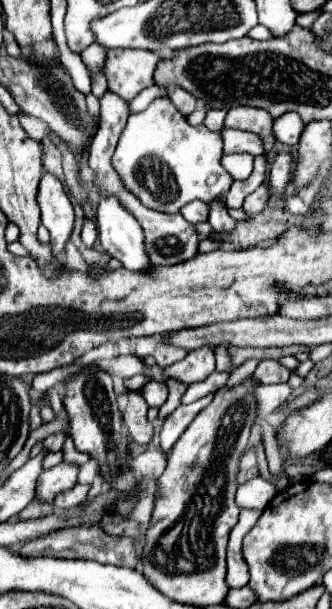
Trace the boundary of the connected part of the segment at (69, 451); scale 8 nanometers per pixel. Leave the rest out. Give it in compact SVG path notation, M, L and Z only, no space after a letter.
M68 435L68 439L66 439L66 443L64 443L64 461L68 461L68 463L76 463L76 465L82 465L82 463L88 461L88 455L76 451L76 447L74 447L70 435Z

